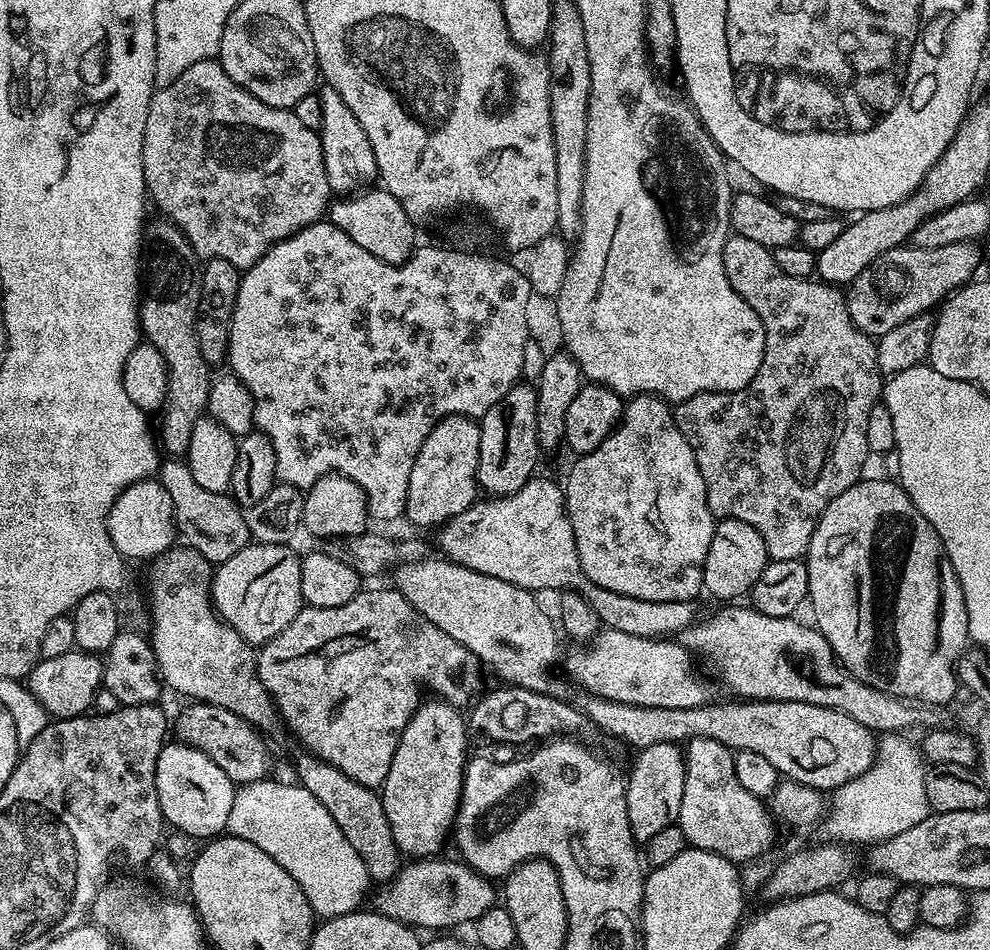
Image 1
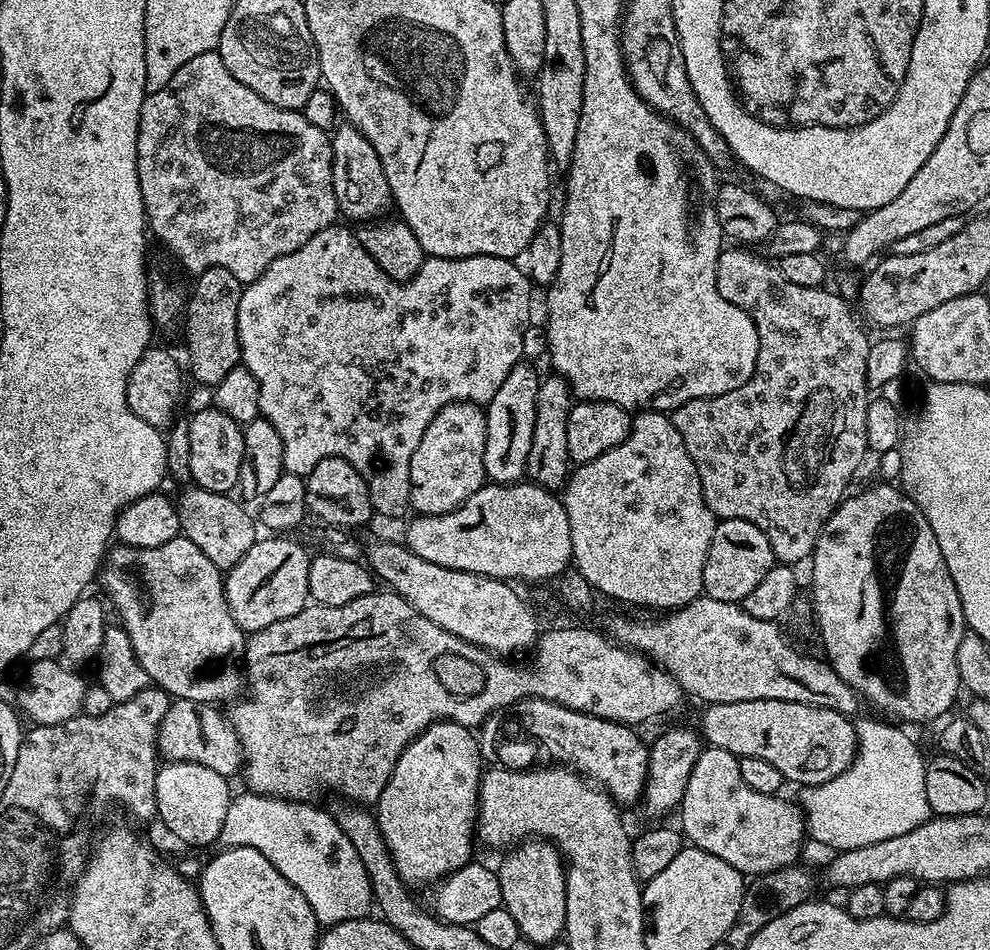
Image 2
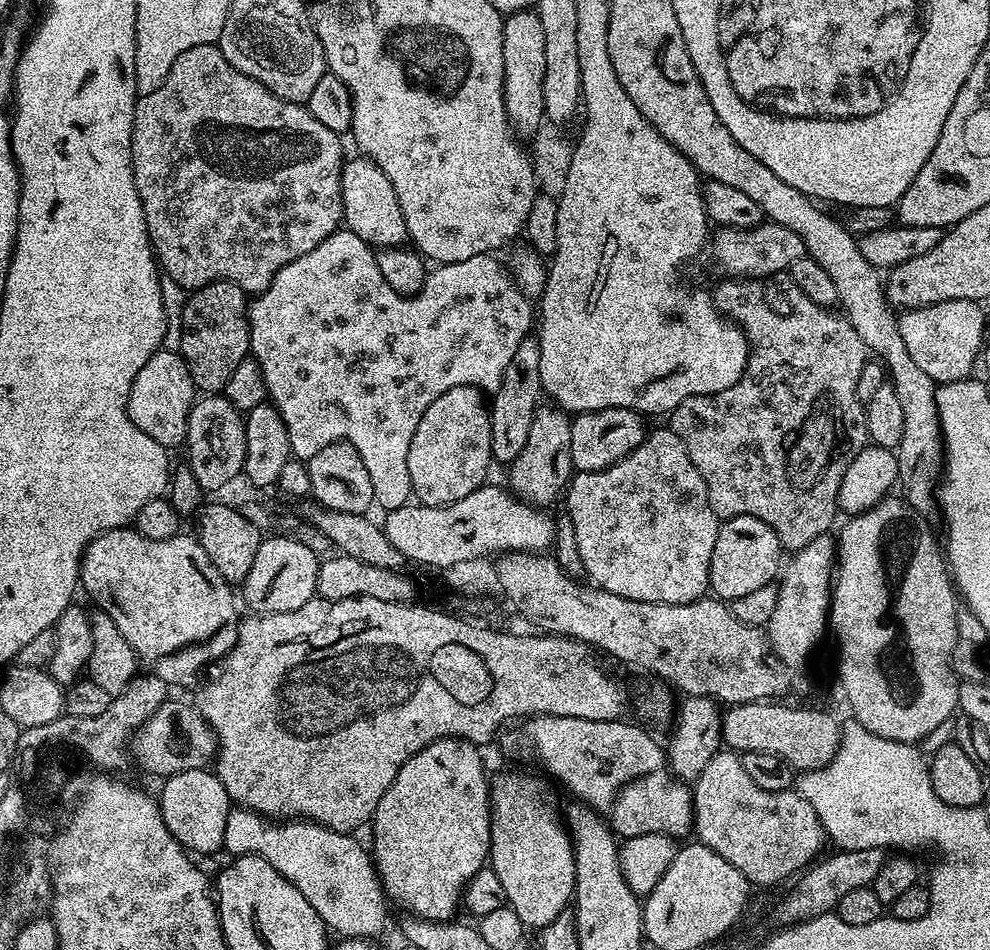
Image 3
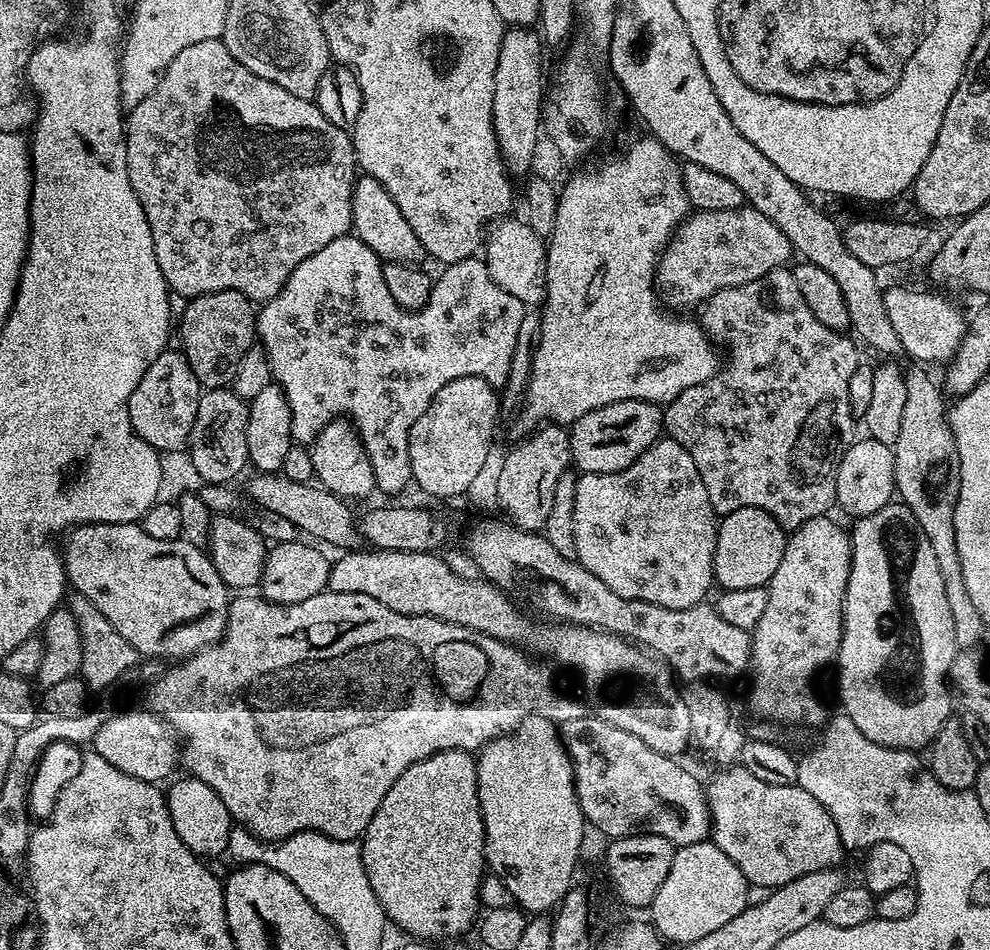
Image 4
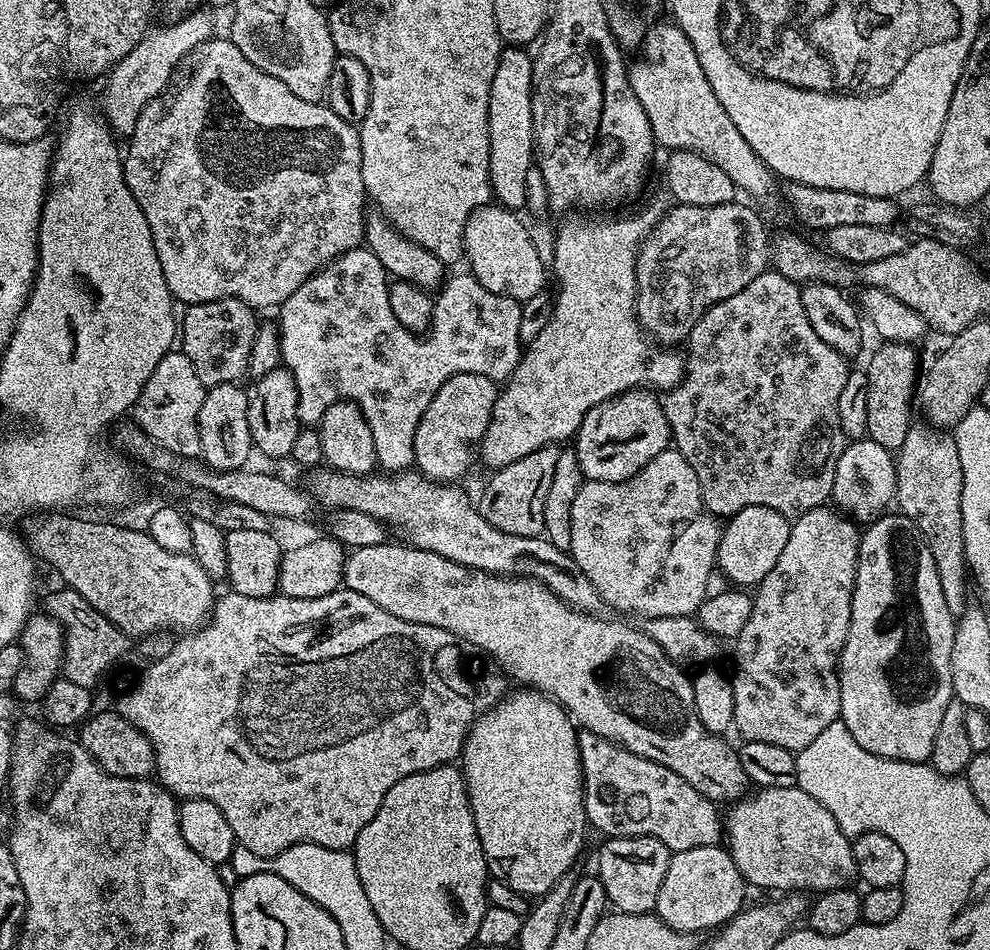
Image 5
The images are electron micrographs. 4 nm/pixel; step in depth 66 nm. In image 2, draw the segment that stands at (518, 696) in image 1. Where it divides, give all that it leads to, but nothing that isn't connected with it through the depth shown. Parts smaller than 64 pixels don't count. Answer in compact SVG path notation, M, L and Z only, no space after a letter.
M532 696L514 704L512 711L505 716L502 724L503 715L493 713L480 728L481 745L492 748L501 767L524 771L541 762L563 762L583 770L593 781L603 785L617 805L625 806L635 800L637 803L643 797L650 748L640 741L635 727L570 710L558 702Z

